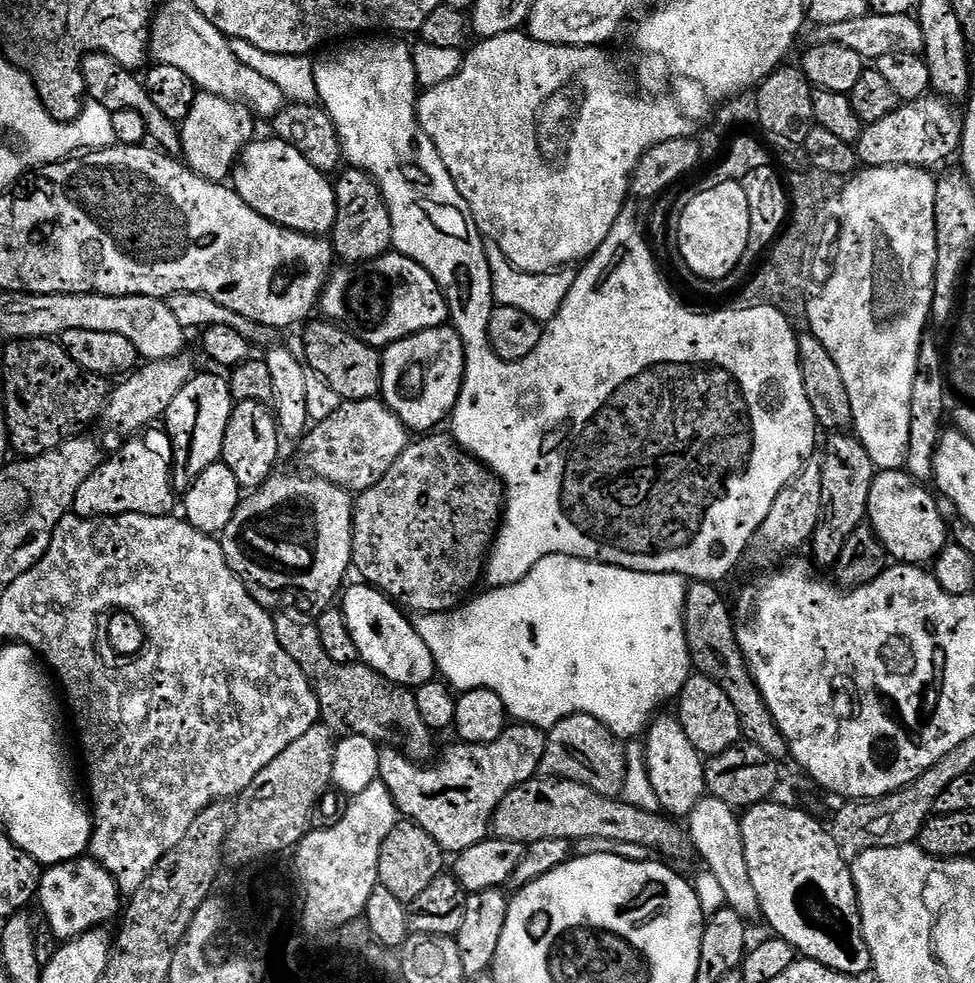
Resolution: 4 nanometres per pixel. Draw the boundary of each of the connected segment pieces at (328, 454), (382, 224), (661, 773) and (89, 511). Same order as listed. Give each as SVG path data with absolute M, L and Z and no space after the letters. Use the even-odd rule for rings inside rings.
M381 399L344 402L330 418L317 423L300 441L298 464L301 471L328 481L351 494L365 492L376 485L410 443L405 425Z
M349 167L339 180L337 178L334 187L336 218L330 240L335 257L348 263L345 265L360 266L387 255L392 248L393 226L389 210L374 179L358 168Z
M672 716L657 717L649 725L644 743L650 782L658 796L661 809L674 818L690 816L694 807L707 793L703 757L684 734L680 721Z
M128 440L124 445L117 447L112 454L116 457L114 460L110 455L107 457L112 464L104 460L108 468L100 472L97 468L84 482L79 486L77 496L74 498L71 511L92 520L96 516L121 516L122 514L146 514L147 516L166 516L173 511L172 507L177 507L178 492L172 489L172 472L169 457L163 456L160 452L155 452L144 440Z

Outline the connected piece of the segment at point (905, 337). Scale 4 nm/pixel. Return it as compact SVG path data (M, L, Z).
M908 164L890 165L882 168L865 167L851 177L852 188L844 192L844 240L840 240L840 264L836 264L836 276L832 276L828 288L824 288L824 297L812 304L812 317L806 321L812 336L826 346L830 358L834 358L835 375L840 383L846 386L852 411L852 428L854 436L860 441L880 470L900 470L905 467L910 442L911 395L914 391L914 380L919 364L920 344L929 331L928 322L933 319L932 309L935 298L935 276L938 266L938 242L936 241L935 194L937 177L927 167L912 167Z

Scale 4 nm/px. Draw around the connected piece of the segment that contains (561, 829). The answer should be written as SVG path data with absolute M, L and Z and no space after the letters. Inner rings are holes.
M533 778L517 784L504 795L494 817L497 837L516 840L525 846L540 839L609 840L612 844L629 844L632 848L649 848L657 857L668 862L692 856L694 847L685 829L675 819L659 811L638 809L621 798L603 796L590 786L559 778Z

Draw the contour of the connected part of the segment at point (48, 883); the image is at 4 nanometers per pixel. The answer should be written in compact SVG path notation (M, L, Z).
M79 858L51 865L40 877L38 904L44 907L44 916L48 919L53 934L60 942L74 940L77 936L83 935L84 932L89 932L93 928L107 923L106 920L115 916L119 906L121 909L122 900L120 904L120 899L122 899L122 893L116 886L116 879L98 861L91 858Z

